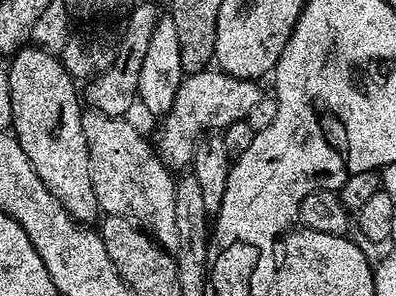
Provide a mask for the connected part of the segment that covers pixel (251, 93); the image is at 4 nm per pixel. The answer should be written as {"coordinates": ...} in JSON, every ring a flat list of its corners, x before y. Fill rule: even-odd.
{"coordinates":[[217,68,185,75,169,112,161,115,162,127,158,135,152,138,158,159,171,171,185,171,194,161,199,138,211,132,221,132,237,122,245,122,248,112,252,112,252,107,264,97,264,90,258,86,261,85,253,78,234,78]]}

